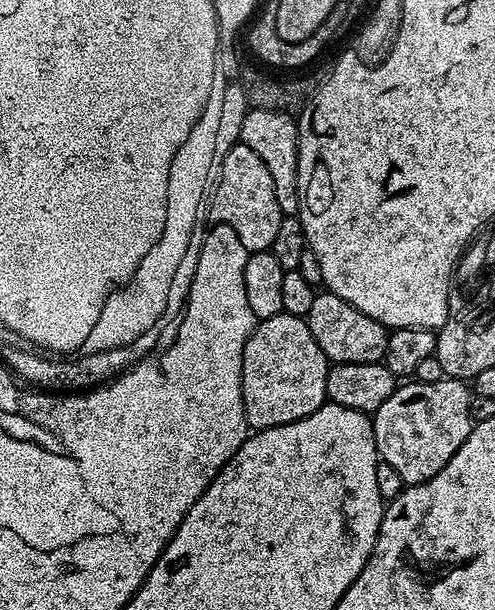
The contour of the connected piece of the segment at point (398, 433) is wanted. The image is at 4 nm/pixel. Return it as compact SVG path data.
M444 378L437 382L403 382L396 387L395 393L373 413L375 426L375 445L379 451L382 463L387 464L400 476L404 485L424 484L433 478L457 454L457 450L469 438L473 427L471 420L471 396L467 393L468 385L464 381L454 378Z

